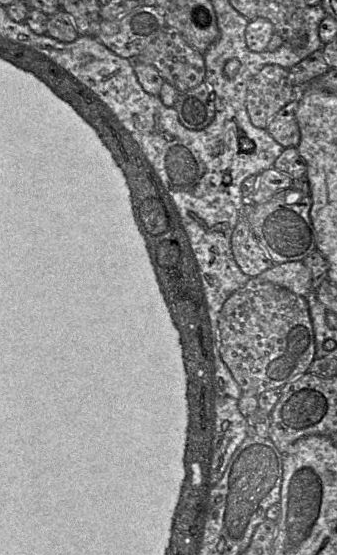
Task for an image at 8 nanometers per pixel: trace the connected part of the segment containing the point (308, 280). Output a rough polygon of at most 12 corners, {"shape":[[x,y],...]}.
{"shape":[[303,261],[275,264],[257,277],[300,296],[312,291]]}

